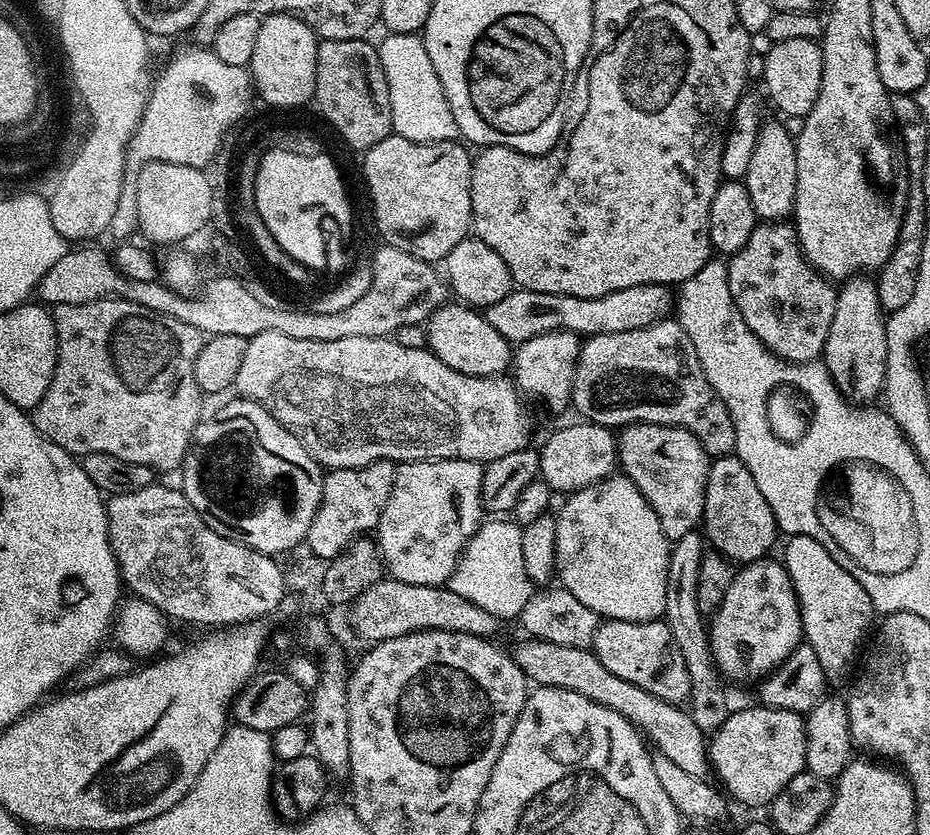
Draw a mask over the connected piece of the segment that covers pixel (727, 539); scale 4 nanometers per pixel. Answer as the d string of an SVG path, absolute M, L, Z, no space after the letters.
M735 454L717 456L709 463L702 532L707 543L736 566L765 559L778 537L770 502L762 498L762 490L754 483L754 474L746 470Z

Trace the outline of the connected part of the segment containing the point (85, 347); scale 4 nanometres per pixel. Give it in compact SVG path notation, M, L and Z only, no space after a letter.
M105 298L85 304L58 304L51 309L51 313L52 321L56 324L56 369L50 378L46 394L42 394L42 402L38 402L38 406L31 409L30 415L36 423L36 429L47 440L62 446L62 450L77 458L83 458L86 454L114 454L114 458L122 458L122 462L138 462L138 466L150 466L156 474L172 471L175 473L183 465L194 430L202 419L200 411L204 408L206 396L194 378L194 358L198 358L198 350L202 350L205 333L178 318L163 316L154 310L146 310L146 306L138 306L134 302L119 298Z

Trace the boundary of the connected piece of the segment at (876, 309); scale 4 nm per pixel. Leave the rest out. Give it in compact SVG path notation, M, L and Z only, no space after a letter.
M857 274L841 283L836 293L834 322L830 322L830 334L822 353L822 363L832 375L836 388L845 400L868 406L884 390L886 374L886 326L885 313L880 307L876 281Z

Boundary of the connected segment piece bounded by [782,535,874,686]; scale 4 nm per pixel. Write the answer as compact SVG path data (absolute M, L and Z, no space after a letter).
M796 535L789 537L786 542L782 563L799 600L803 637L813 646L828 682L834 686L845 679L846 682L848 674L855 669L856 656L859 650L861 653L864 636L874 617L872 599L863 590L861 583L844 567L839 566L816 539L809 535Z

